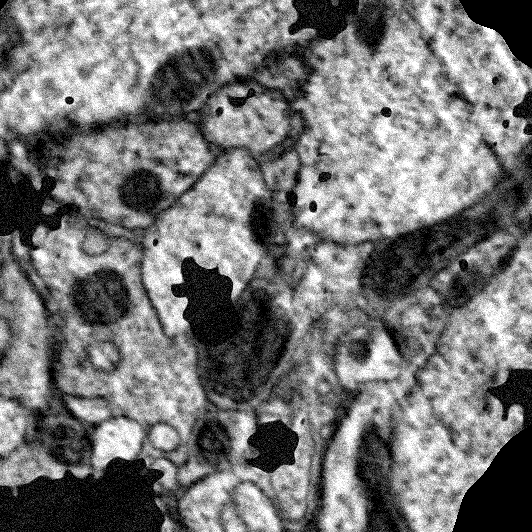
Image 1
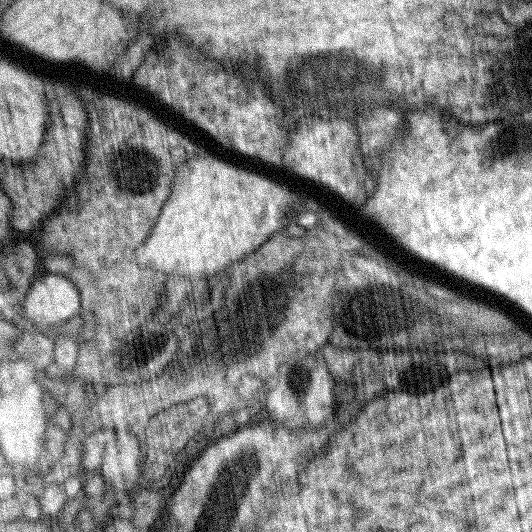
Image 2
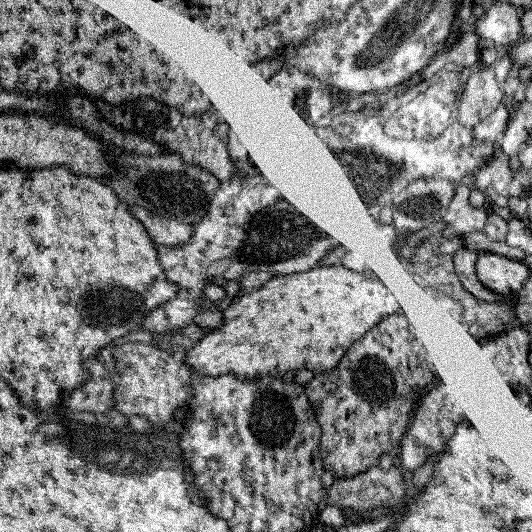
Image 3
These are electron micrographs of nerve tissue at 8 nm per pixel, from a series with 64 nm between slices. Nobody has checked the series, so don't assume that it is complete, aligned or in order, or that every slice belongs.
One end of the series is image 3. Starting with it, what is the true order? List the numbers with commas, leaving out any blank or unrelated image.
3, 2, 1

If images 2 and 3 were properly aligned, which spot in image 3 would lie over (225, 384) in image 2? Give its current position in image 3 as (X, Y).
(364, 139)

